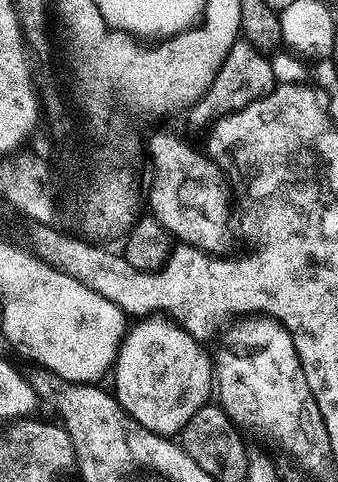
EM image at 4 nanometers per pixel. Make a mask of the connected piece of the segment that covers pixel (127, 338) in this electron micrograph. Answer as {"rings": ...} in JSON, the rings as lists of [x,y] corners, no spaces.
{"rings":[[[152,315],[147,319],[135,322],[136,326],[129,328],[124,334],[124,342],[120,345],[120,353],[116,357],[114,377],[116,373],[116,402],[132,416],[135,421],[142,423],[151,433],[159,433],[161,437],[171,438],[179,434],[186,423],[204,405],[209,404],[214,393],[214,361],[203,349],[201,342],[194,338],[172,319],[160,315]]]}

